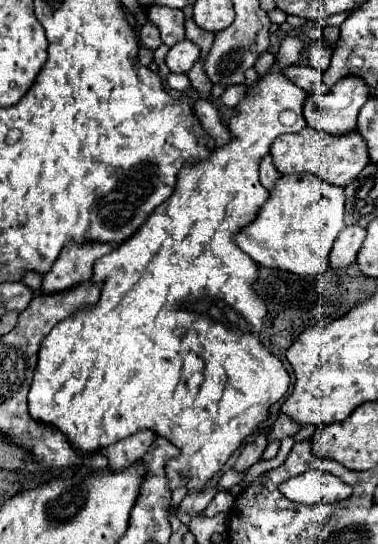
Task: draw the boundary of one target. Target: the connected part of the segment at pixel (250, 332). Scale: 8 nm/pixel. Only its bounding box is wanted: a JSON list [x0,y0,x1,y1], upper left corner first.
[29,38,307,492]

